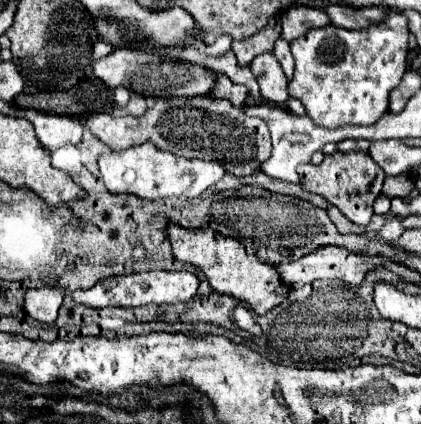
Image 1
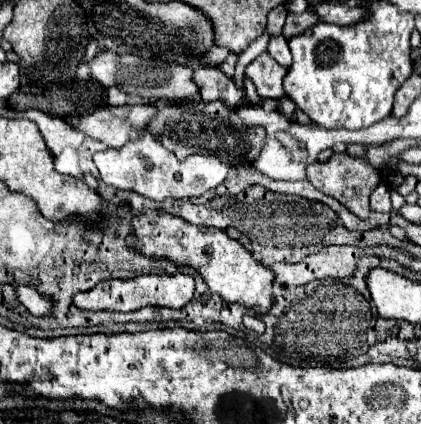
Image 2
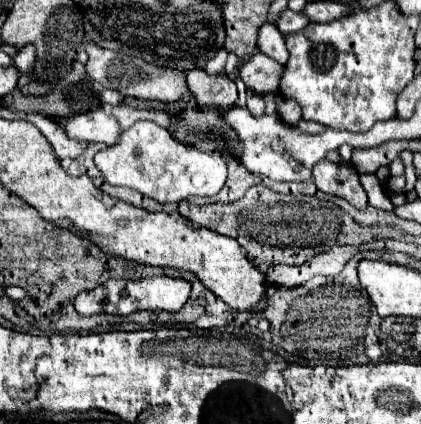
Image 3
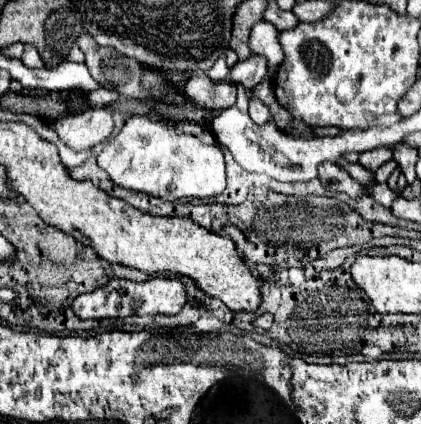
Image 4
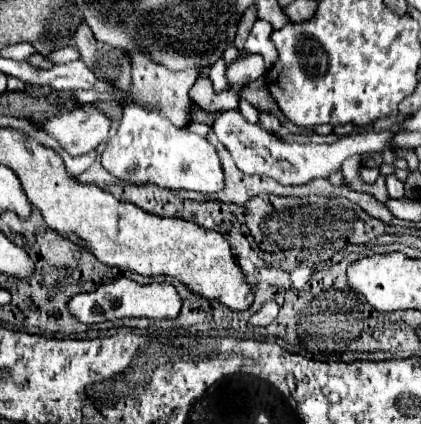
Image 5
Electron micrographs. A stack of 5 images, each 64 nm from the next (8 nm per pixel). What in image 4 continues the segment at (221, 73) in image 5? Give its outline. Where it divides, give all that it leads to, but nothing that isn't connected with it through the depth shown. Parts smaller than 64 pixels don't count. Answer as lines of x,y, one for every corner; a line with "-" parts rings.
220,56
214,66
208,70
208,76
218,82
218,80
226,80
228,78
228,66
226,66
226,56

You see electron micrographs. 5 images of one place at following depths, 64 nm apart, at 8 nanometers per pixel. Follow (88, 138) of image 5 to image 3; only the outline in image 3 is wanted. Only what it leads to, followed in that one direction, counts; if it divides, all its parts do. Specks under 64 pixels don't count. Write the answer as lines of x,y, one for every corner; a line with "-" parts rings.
104,108
68,118
68,122
64,124
64,130
68,132
68,136
72,136
76,140
104,142
106,146
116,144
116,140
120,138
120,132
122,132
118,120

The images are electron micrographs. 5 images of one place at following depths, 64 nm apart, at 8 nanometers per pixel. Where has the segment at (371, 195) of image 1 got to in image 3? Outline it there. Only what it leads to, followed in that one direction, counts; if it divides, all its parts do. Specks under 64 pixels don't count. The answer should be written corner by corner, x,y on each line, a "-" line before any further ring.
320,160
312,168
312,178
322,192
340,196
360,210
366,208
366,204
368,204
366,190
362,188
360,174
352,162
348,162
348,160
340,160
340,162

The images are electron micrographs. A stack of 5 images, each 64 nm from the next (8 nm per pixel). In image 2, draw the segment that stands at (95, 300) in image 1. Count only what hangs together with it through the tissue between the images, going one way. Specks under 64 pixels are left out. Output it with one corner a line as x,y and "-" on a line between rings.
142,274
128,280
122,278
104,280
88,292
78,292
74,296
74,304
80,310
118,310
118,312
140,310
144,306
182,308
192,300
192,294
194,294
194,278
190,274

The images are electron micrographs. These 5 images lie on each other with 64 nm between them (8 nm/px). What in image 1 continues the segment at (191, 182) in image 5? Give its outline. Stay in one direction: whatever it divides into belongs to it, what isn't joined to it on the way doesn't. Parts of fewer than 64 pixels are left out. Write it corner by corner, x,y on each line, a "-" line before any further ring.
146,142
140,146
126,148
122,152
110,152
98,160
104,186
112,194
134,194
144,200
158,200
166,196
186,196
196,198
214,182
218,182
226,172
218,162
188,160
178,158
168,152
160,152
154,144

